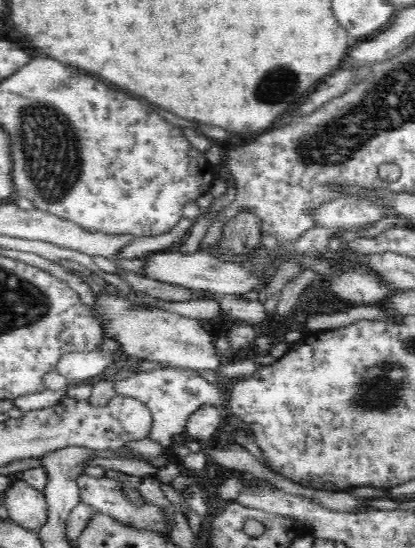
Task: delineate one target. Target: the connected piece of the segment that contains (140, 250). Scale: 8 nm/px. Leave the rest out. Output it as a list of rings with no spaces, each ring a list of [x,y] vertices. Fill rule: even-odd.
[[[182,216],[181,220],[168,232],[157,236],[137,236],[137,240],[133,244],[127,244],[125,248],[121,248],[117,255],[131,259],[142,258],[151,252],[164,251],[171,244],[179,242],[179,239],[188,233],[193,224],[194,222],[188,217]]]

